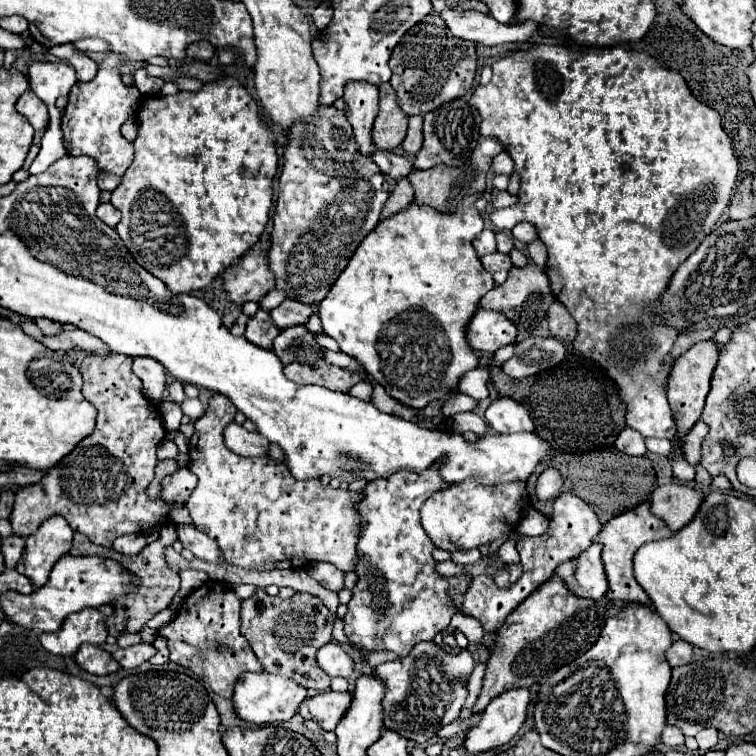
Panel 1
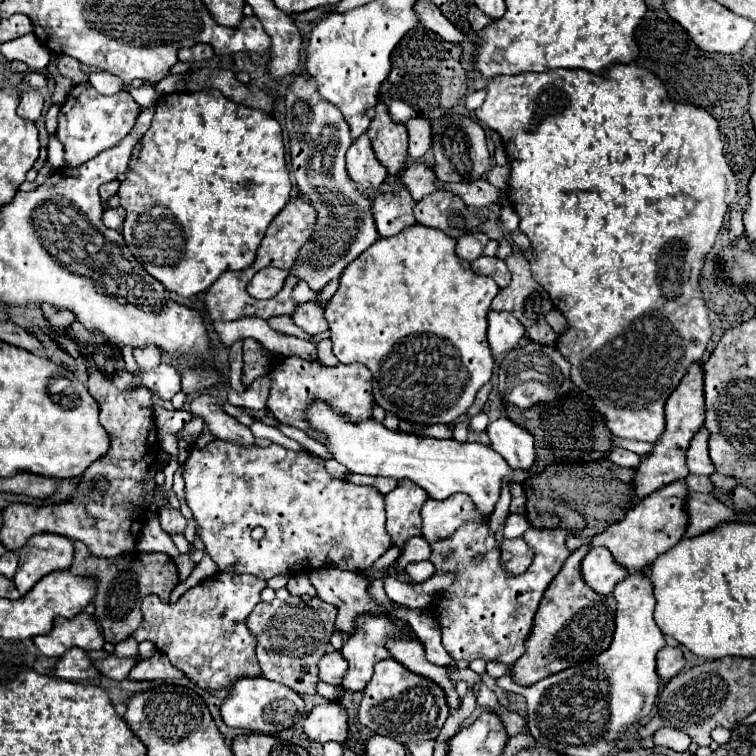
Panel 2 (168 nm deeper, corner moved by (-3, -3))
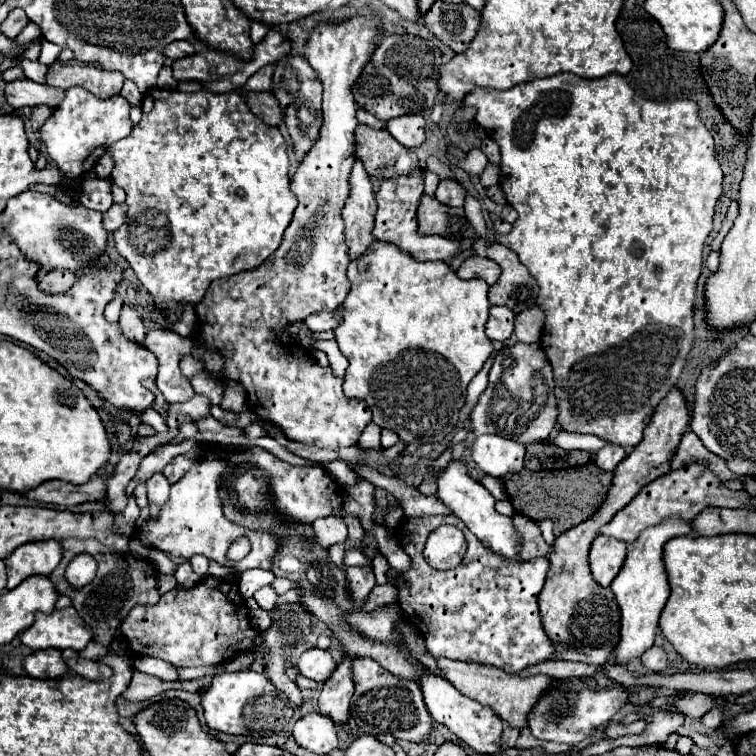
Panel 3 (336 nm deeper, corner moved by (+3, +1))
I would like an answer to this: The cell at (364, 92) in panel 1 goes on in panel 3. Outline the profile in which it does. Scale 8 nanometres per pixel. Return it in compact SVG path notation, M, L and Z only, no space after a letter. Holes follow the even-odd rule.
M360 160L354 162L350 176L350 198L342 210L342 218L346 224L346 242L350 258L360 258L366 248L374 242L372 228L376 216L376 200L370 178Z

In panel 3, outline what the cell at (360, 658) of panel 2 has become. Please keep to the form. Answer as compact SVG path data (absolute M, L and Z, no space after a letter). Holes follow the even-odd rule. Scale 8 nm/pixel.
M350 656L334 670L334 674L322 684L318 696L318 712L328 716L334 726L346 726L350 718L350 698L354 694L354 682L350 680Z

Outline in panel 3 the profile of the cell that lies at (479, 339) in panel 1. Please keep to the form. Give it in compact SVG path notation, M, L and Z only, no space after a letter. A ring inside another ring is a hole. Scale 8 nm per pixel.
M492 306L486 324L486 336L490 340L506 340L514 330L514 312L506 306Z

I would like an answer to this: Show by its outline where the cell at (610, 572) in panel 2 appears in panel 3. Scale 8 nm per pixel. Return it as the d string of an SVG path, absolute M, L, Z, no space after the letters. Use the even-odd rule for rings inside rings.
M598 536L590 548L590 568L592 576L600 586L610 586L618 576L624 558L628 552L628 544L622 540L614 540L608 536Z

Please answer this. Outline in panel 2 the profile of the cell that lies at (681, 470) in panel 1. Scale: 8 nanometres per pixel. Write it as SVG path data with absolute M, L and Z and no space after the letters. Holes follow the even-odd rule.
M690 474L686 478L686 484L688 484L688 490L692 490L692 492L710 492L712 490L712 484L710 484L708 476L694 476L694 474Z

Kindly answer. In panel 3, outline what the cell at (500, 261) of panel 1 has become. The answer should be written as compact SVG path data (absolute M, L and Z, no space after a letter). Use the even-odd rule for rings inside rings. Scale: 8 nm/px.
M470 256L456 272L462 280L470 280L470 278L482 278L488 284L496 284L498 276L500 276L500 266L488 258L480 258L480 256Z

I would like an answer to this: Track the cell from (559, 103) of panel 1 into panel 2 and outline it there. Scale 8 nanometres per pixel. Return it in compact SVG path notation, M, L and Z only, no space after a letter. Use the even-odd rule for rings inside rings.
M634 62L630 64L612 64L608 66L602 76L600 74L592 74L588 70L548 70L548 72L524 72L524 74L516 74L516 76L494 76L490 78L488 82L488 94L486 94L486 100L482 104L482 108L476 110L476 116L478 120L500 134L502 138L502 144L504 144L504 150L508 154L508 162L510 162L510 168L512 168L512 174L510 174L510 184L508 184L508 200L514 208L514 212L520 216L520 230L530 238L532 242L532 252L528 256L530 264L532 264L532 276L534 280L550 294L554 306L566 316L568 320L568 330L566 334L562 334L556 342L556 348L562 352L562 356L566 356L572 364L572 382L584 390L592 400L594 400L594 406L598 408L598 412L602 412L602 416L606 418L606 426L608 430L614 434L614 436L620 436L620 438L630 438L630 440L642 440L642 442L656 442L664 428L666 428L666 420L664 420L664 402L668 398L668 394L678 386L678 382L682 380L682 376L686 374L686 368L692 364L692 362L698 362L702 358L702 354L706 352L706 344L710 340L710 322L708 322L708 312L706 312L706 304L704 304L704 298L702 298L702 290L700 290L700 272L702 272L702 266L704 266L704 260L708 256L708 252L712 250L714 246L714 240L716 240L716 234L720 232L722 228L722 220L724 220L724 214L728 210L728 206L732 204L732 200L736 198L736 176L732 172L732 168L728 166L726 158L724 158L724 142L720 138L720 132L718 132L718 124L716 120L702 108L696 108L696 106L690 106L690 104L680 104L680 102L674 102L670 96L668 96L668 90L664 88L664 82L650 70L642 68L642 66L636 66Z

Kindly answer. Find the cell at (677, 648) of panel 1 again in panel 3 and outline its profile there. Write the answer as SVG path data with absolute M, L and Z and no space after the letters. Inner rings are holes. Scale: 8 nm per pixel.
M652 646L648 648L642 656L640 656L640 662L644 668L648 668L650 672L660 672L668 666L668 660L666 660L666 652L660 648L660 646Z

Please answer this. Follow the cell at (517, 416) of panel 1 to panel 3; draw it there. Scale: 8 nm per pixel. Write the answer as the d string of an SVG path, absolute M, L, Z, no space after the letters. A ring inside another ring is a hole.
M480 436L472 444L472 460L486 474L516 474L524 468L524 446L502 436Z

